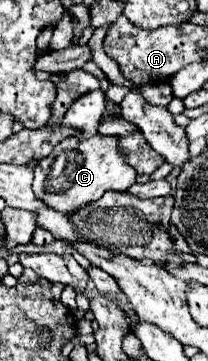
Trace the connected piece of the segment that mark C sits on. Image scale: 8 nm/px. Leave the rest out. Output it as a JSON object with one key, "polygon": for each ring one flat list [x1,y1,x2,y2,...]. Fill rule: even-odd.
{"polygon":[[97,133,85,141,79,137,67,137,57,143,53,151,37,163,33,191,51,209,71,213,97,201,105,191,127,191,131,185,135,185,135,179,137,171,127,163,127,157,119,147,119,137]]}

